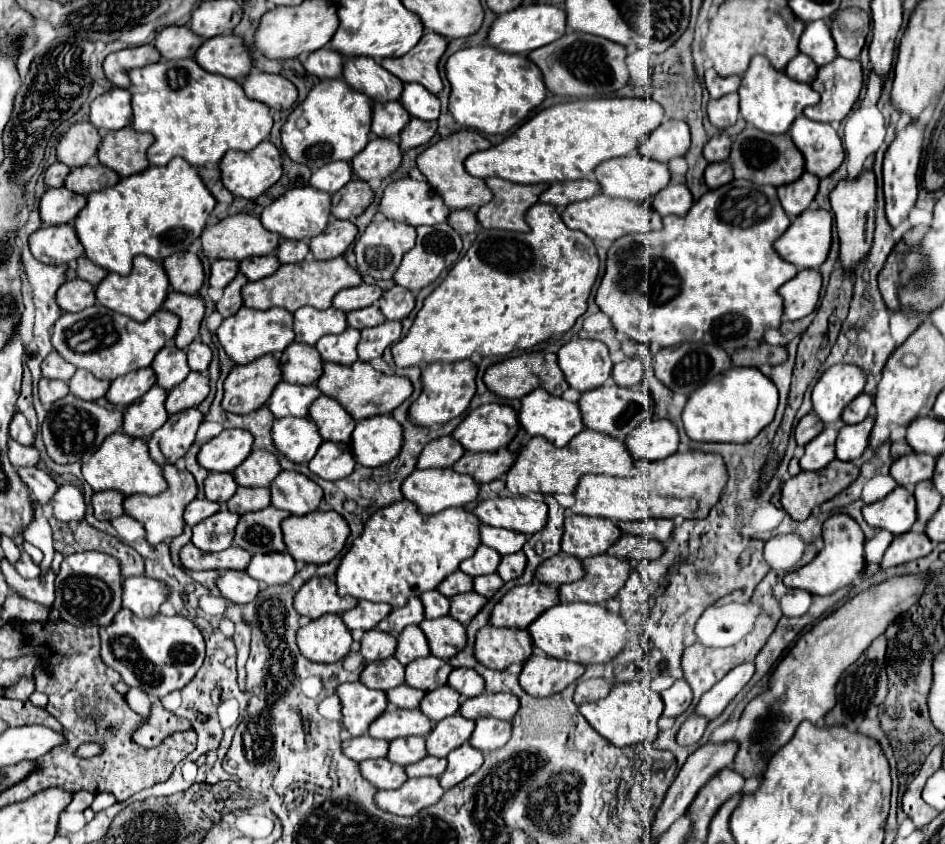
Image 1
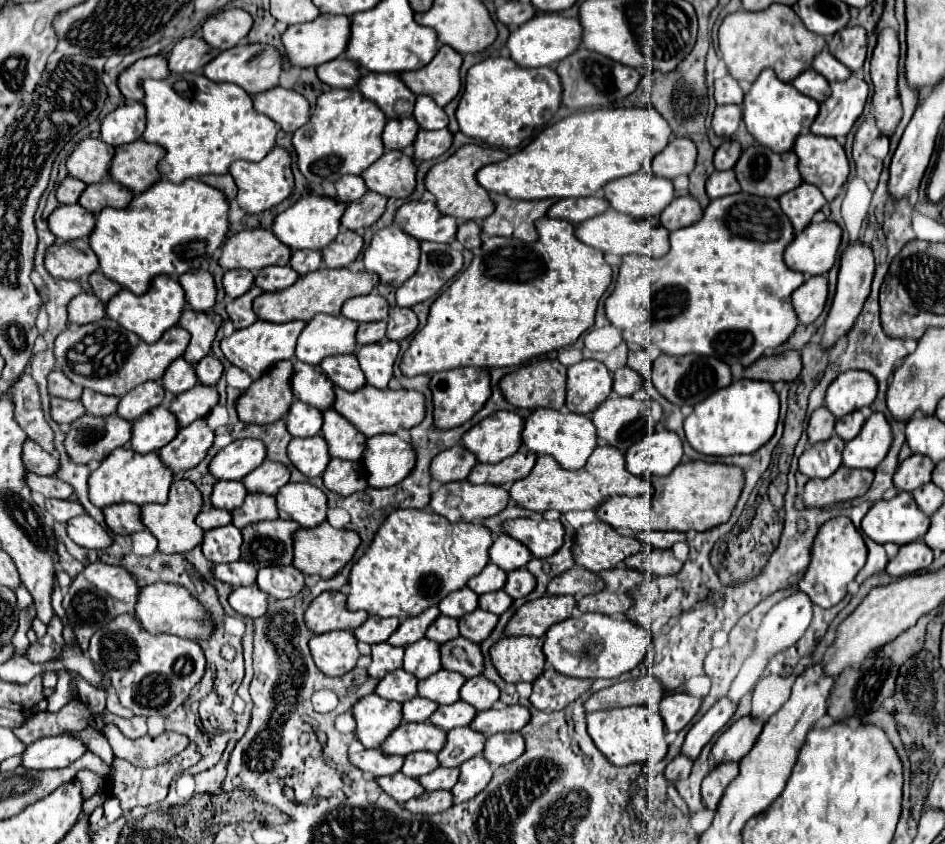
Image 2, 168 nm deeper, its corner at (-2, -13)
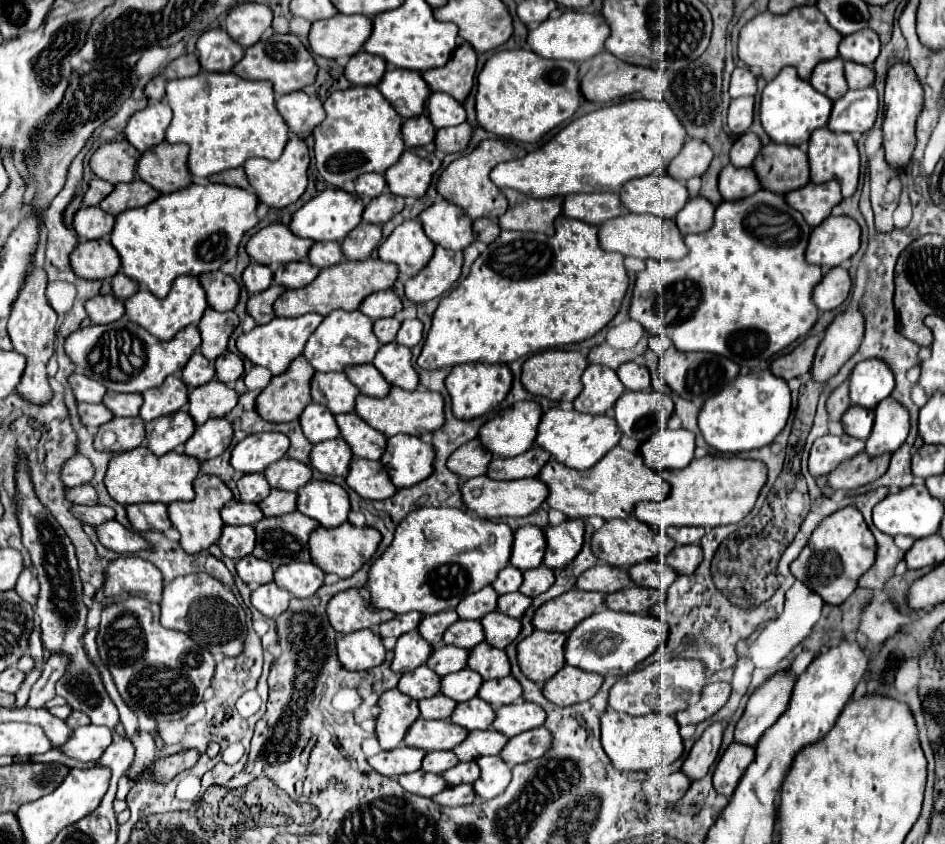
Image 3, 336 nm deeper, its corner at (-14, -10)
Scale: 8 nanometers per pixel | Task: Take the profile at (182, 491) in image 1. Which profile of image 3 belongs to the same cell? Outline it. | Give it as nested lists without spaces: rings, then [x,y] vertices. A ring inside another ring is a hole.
[[[198,475],[194,481],[194,491],[196,497],[192,501],[174,501],[168,505],[168,519],[172,527],[178,529],[180,545],[188,553],[200,553],[218,541],[224,527],[220,519],[220,509],[232,499],[232,491],[214,475]]]

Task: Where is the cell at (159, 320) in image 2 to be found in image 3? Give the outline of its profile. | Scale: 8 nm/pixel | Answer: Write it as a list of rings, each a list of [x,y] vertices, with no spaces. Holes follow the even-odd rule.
[[[182,275],[174,281],[170,293],[164,299],[158,299],[156,295],[152,295],[146,289],[140,289],[138,293],[134,293],[130,299],[124,301],[126,307],[126,317],[134,323],[138,323],[140,327],[144,327],[148,333],[152,333],[154,337],[168,341],[172,339],[180,329],[188,327],[188,325],[196,325],[202,317],[202,313],[206,311],[208,303],[206,303],[206,295],[204,289],[200,287],[200,281],[196,277],[188,277]]]

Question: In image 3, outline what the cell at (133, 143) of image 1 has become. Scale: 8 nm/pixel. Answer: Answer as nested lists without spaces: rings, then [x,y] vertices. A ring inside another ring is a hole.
[[[162,141],[160,145],[144,151],[138,159],[138,177],[160,193],[172,193],[192,183],[192,175],[186,167],[188,147],[184,143],[172,145]]]

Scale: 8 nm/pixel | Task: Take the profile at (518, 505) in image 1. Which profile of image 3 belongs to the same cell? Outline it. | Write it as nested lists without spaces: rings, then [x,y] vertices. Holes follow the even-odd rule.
[[[566,519],[560,525],[546,525],[546,555],[544,563],[550,569],[566,567],[580,551],[584,539],[584,521],[582,519]]]

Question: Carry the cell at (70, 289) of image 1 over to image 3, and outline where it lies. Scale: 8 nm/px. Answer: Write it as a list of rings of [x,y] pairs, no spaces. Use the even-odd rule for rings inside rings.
[[[96,295],[84,307],[90,321],[96,325],[118,321],[124,315],[124,301],[116,299],[114,295]]]

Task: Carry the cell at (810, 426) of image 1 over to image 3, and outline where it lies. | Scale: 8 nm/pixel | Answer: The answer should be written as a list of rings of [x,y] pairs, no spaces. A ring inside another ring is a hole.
[[[844,381],[840,387],[836,387],[836,389],[832,391],[832,395],[830,395],[828,401],[826,401],[828,419],[830,419],[830,421],[840,421],[848,407],[850,407],[850,399],[848,399],[848,381]]]

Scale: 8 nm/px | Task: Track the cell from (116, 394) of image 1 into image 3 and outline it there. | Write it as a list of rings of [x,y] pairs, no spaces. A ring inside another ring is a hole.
[[[170,375],[164,379],[160,387],[144,391],[142,397],[144,397],[144,403],[140,407],[140,417],[144,421],[152,421],[162,415],[180,411],[184,403],[188,403],[188,387],[182,383],[182,379],[178,379],[176,375]]]

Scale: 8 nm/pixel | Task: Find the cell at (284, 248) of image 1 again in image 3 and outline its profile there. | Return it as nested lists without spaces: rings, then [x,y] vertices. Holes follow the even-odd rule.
[[[314,243],[310,253],[308,253],[308,261],[314,267],[332,267],[338,261],[342,261],[342,251],[338,243]]]

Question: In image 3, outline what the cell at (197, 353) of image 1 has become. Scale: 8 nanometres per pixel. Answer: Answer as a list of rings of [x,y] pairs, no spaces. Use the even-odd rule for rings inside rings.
[[[224,351],[218,359],[216,359],[216,379],[226,383],[226,385],[234,385],[234,381],[244,373],[244,363],[240,355],[234,355],[230,351]]]

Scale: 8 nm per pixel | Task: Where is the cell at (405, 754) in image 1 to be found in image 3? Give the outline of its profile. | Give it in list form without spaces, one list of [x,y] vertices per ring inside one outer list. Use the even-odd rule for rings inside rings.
[[[430,751],[430,753],[426,753],[426,757],[422,761],[422,771],[444,773],[450,767],[454,767],[456,763],[458,763],[458,757],[452,751]]]

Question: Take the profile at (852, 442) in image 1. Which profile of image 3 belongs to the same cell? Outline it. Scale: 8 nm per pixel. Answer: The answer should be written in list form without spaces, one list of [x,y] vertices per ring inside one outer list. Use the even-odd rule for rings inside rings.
[[[888,397],[878,403],[874,415],[874,427],[866,441],[864,453],[868,453],[870,457],[894,453],[908,437],[908,411]]]

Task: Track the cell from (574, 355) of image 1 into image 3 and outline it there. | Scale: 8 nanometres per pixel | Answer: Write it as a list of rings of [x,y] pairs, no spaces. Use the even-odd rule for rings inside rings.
[[[588,365],[582,383],[584,389],[574,399],[574,407],[580,413],[606,413],[606,409],[614,407],[616,399],[624,393],[624,385],[616,371],[606,365]]]

